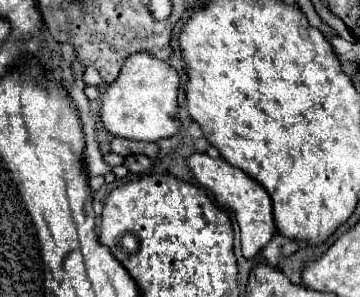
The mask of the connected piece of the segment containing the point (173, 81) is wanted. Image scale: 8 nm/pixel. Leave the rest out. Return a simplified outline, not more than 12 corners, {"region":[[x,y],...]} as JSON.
{"region":[[133,53],[101,95],[115,137],[159,141],[179,127],[181,77]]}

